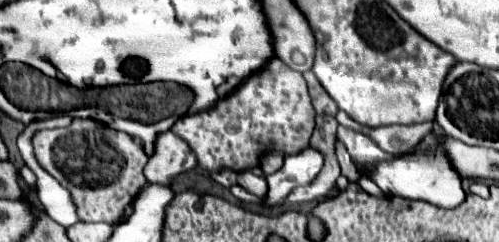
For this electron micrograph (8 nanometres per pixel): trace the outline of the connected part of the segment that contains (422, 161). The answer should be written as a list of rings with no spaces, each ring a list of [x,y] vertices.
[[[439,143],[433,149],[415,151],[407,157],[397,157],[393,161],[381,161],[371,171],[365,169],[363,165],[357,165],[357,171],[359,173],[365,171],[377,183],[377,187],[387,195],[423,199],[423,201],[429,201],[429,203],[433,203],[437,207],[445,207],[445,209],[453,209],[465,199],[465,191],[461,191],[461,177],[459,177],[457,169],[453,167],[443,143]]]

